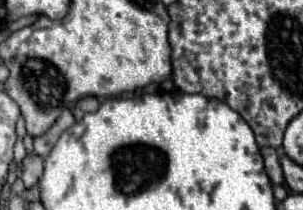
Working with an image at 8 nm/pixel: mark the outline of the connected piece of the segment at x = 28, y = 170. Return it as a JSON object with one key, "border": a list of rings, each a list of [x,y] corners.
{"border":[[[26,154],[26,158],[22,160],[22,180],[26,188],[38,184],[38,176],[42,174],[42,164],[44,162],[38,154]]]}

